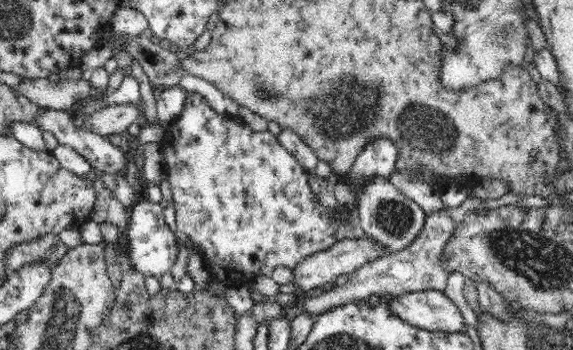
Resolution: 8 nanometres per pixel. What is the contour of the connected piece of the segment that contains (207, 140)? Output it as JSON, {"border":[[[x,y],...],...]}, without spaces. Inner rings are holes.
{"border":[[[195,92],[185,93],[184,104],[182,105],[181,115],[167,128],[165,133],[165,146],[162,146],[162,154],[166,163],[167,177],[172,189],[172,203],[176,209],[176,231],[180,236],[185,237],[188,241],[194,244],[196,249],[203,257],[211,277],[217,283],[229,283],[231,277],[235,279],[237,275],[243,275],[249,280],[255,278],[257,275],[272,277],[275,267],[287,267],[293,270],[303,259],[307,259],[313,253],[325,251],[329,249],[336,241],[335,233],[339,229],[339,222],[333,221],[333,210],[323,206],[321,201],[317,198],[317,194],[307,184],[308,171],[301,166],[297,159],[293,157],[291,152],[287,151],[281,144],[280,140],[275,135],[267,131],[251,131],[249,141],[245,141],[247,133],[243,125],[237,125],[235,121],[229,121],[229,117],[223,119],[221,114],[215,113],[215,110],[207,104],[205,98]]]}

